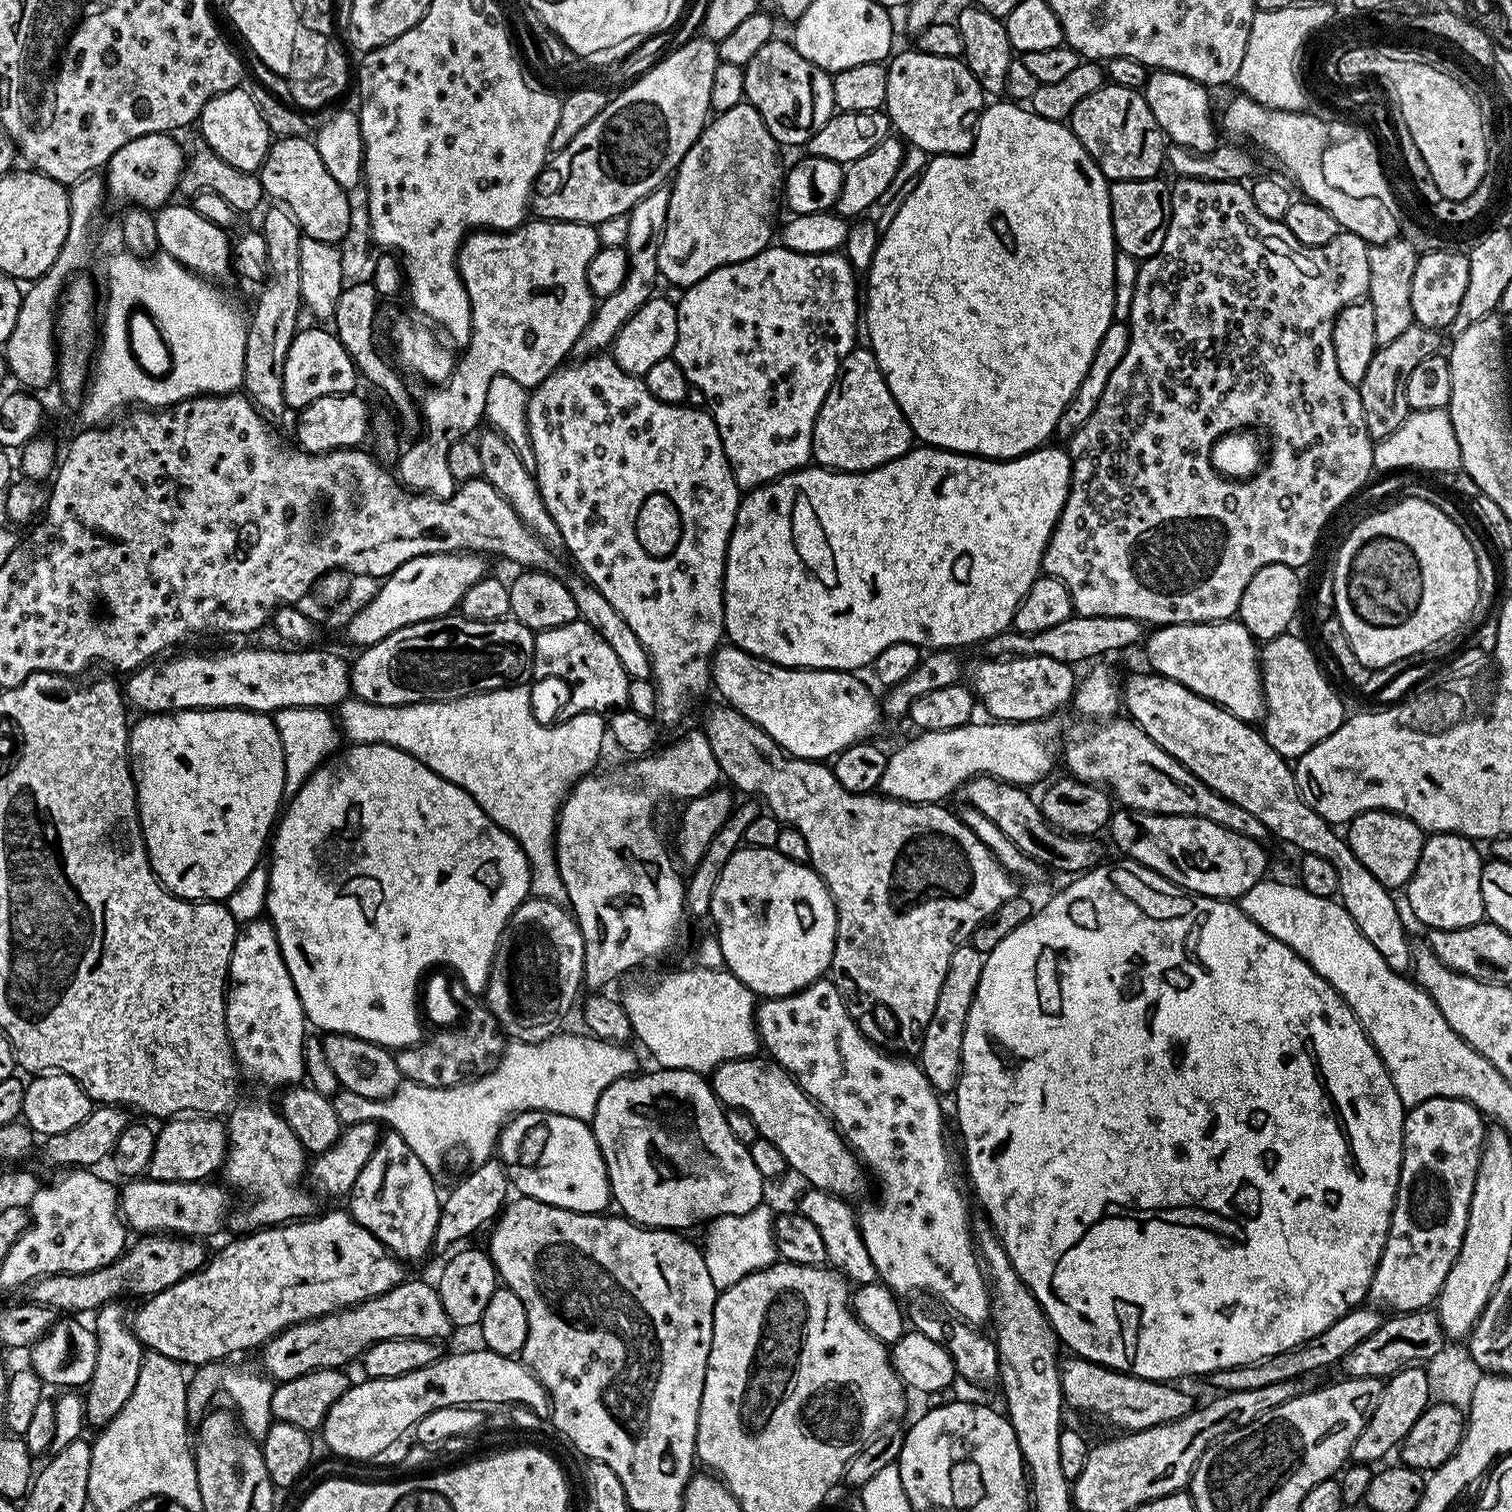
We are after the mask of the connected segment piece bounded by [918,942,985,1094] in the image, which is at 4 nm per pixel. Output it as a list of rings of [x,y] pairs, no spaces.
[[[971,942],[961,944],[954,950],[950,958],[950,966],[946,970],[946,982],[942,982],[942,990],[938,994],[938,1006],[934,1006],[934,1018],[926,1026],[923,1036],[920,1037],[918,1063],[926,1074],[930,1086],[937,1094],[955,1093],[960,1081],[962,1070],[962,1034],[966,1034],[966,1018],[970,1014],[970,1006],[974,1002],[974,994],[978,990],[978,978],[982,978],[982,966],[985,953],[979,952]]]

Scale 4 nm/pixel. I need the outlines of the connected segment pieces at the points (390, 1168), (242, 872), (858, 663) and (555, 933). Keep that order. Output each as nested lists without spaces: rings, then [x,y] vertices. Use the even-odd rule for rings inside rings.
[[[385,1131],[370,1162],[362,1166],[358,1182],[354,1182],[346,1200],[347,1211],[353,1220],[385,1244],[393,1256],[404,1262],[420,1260],[428,1251],[433,1251],[440,1221],[442,1196],[436,1193],[432,1176],[433,1169],[427,1168],[397,1132]]]
[[[199,708],[198,710],[186,710],[185,712],[157,712],[155,714],[144,714],[139,717],[140,721],[133,723],[128,729],[128,761],[130,762],[130,770],[132,771],[132,781],[136,787],[136,805],[140,811],[140,825],[144,831],[144,845],[148,851],[148,861],[154,870],[154,874],[160,879],[168,891],[173,892],[178,898],[190,900],[193,902],[224,902],[227,901],[230,894],[234,894],[234,890],[238,890],[238,886],[242,886],[242,881],[246,878],[246,874],[250,874],[250,870],[254,870],[254,866],[261,863],[262,857],[265,855],[266,845],[269,843],[270,837],[274,832],[274,825],[277,823],[278,817],[282,812],[282,805],[286,800],[284,791],[284,755],[282,754],[282,742],[278,738],[278,730],[276,729],[276,721],[271,715],[263,712],[251,712],[250,710],[242,710],[241,708]]]
[[[916,446],[912,451],[907,452],[905,456],[894,458],[882,466],[872,468],[869,472],[838,472],[831,468],[822,468],[819,466],[805,466],[798,468],[794,472],[788,472],[781,476],[779,480],[771,480],[768,484],[762,484],[758,488],[751,489],[741,499],[738,510],[736,511],[736,521],[734,530],[730,534],[728,543],[728,553],[724,563],[724,630],[727,639],[739,646],[745,648],[750,654],[761,656],[764,660],[771,660],[773,664],[780,664],[784,668],[835,668],[838,672],[852,672],[860,670],[856,668],[867,669],[873,660],[886,650],[886,646],[906,642],[915,644],[921,650],[939,650],[942,648],[951,648],[953,650],[964,650],[967,644],[979,645],[981,642],[996,636],[999,632],[1007,632],[1012,628],[1012,619],[1022,602],[1026,598],[1026,590],[1035,582],[1036,577],[1041,575],[1044,562],[1044,551],[1052,537],[1054,526],[1062,514],[1062,506],[1068,497],[1070,482],[1072,481],[1072,457],[1068,455],[1063,447],[1052,448],[1053,446],[1041,446],[1035,452],[1028,452],[1024,456],[1018,456],[1014,460],[989,460],[982,456],[970,456],[963,452],[948,452],[945,448],[933,448],[931,446]]]
[[[529,898],[514,910],[492,959],[486,1006],[513,1041],[537,1044],[557,1035],[584,978],[584,939],[565,905]]]

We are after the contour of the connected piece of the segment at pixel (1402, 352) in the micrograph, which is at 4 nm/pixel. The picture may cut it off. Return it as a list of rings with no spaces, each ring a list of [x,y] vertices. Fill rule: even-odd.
[[[1413,322],[1394,342],[1386,342],[1377,347],[1374,358],[1370,358],[1370,366],[1366,366],[1366,375],[1358,386],[1362,398],[1362,414],[1366,414],[1366,430],[1371,434],[1373,441],[1384,440],[1402,422],[1406,422],[1409,414],[1406,402],[1406,385],[1410,373],[1422,363],[1425,358],[1437,355],[1440,348],[1441,333],[1435,328],[1424,328]]]

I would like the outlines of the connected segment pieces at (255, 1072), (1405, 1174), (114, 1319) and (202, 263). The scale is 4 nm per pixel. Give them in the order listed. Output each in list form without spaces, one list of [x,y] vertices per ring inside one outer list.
[[[266,918],[239,925],[228,967],[224,1013],[232,1051],[245,1077],[261,1076],[268,1084],[283,1086],[296,1086],[305,1079],[302,1002],[290,982],[274,926]]]
[[[1431,1096],[1426,1102],[1407,1109],[1404,1117],[1404,1157],[1400,1163],[1396,1204],[1392,1207],[1392,1221],[1382,1258],[1368,1287],[1367,1299],[1373,1305],[1385,1304],[1396,1314],[1419,1312],[1427,1309],[1440,1295],[1442,1282],[1446,1282],[1446,1274],[1450,1274],[1450,1266],[1454,1266],[1466,1234],[1470,1198],[1474,1194],[1474,1178],[1478,1174],[1485,1135],[1485,1117],[1465,1100]]]
[[[123,1303],[105,1304],[95,1313],[94,1331],[98,1342],[98,1362],[94,1366],[94,1378],[86,1385],[84,1396],[84,1414],[89,1425],[99,1430],[116,1417],[118,1410],[126,1406],[126,1398],[134,1394],[134,1385],[138,1382],[138,1370],[142,1370],[142,1362],[146,1349],[132,1330],[129,1317],[124,1317]]]
[[[169,202],[155,213],[156,229],[158,230],[159,251],[165,256],[173,256],[183,268],[195,272],[203,278],[217,278],[224,276],[233,267],[233,245],[230,243],[229,233],[219,228],[214,222],[206,222],[206,218],[198,215],[191,203]]]

